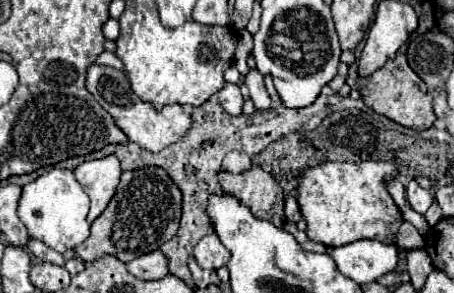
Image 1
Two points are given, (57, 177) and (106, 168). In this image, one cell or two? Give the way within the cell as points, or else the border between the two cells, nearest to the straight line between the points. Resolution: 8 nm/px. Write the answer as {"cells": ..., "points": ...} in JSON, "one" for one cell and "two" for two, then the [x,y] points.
{"cells":"two","points":[[74,171],[76,180],[82,185],[84,192],[86,192],[90,199],[87,221],[91,223]]}

